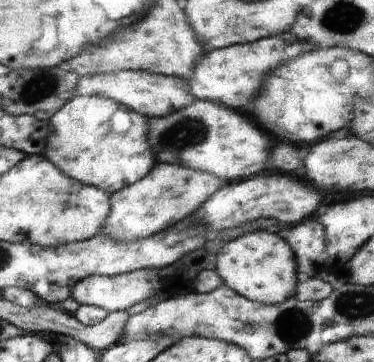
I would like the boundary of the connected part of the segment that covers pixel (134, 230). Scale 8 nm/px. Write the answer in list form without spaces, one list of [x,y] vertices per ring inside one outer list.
[[[158,163],[150,174],[131,184],[122,191],[112,193],[112,210],[100,236],[110,236],[112,240],[140,240],[166,231],[171,226],[193,216],[203,204],[226,186],[222,177],[183,165]]]

